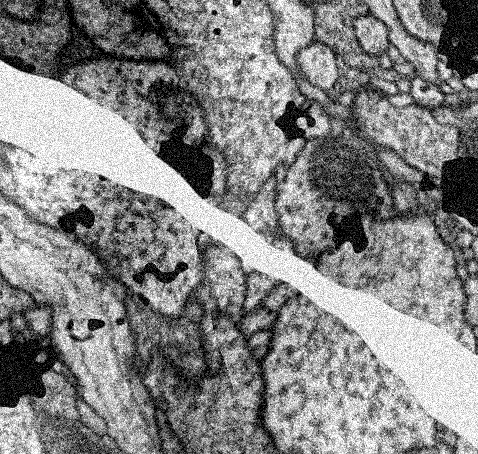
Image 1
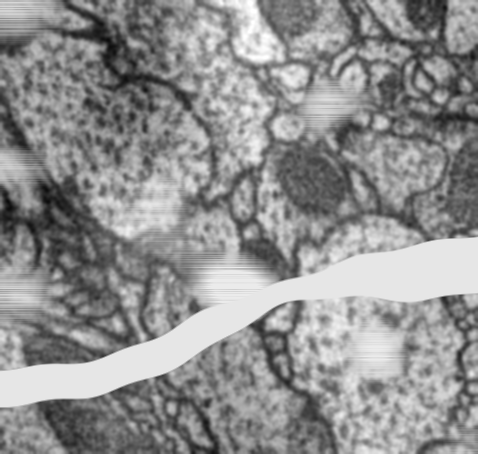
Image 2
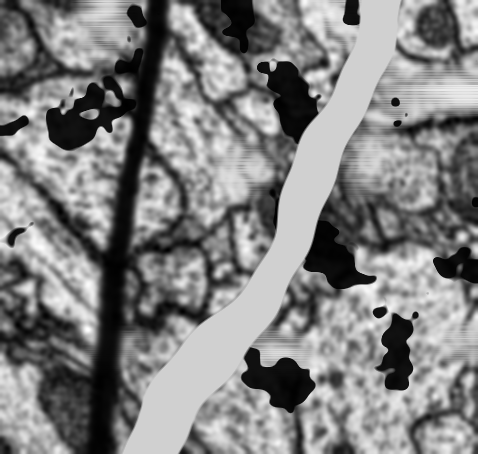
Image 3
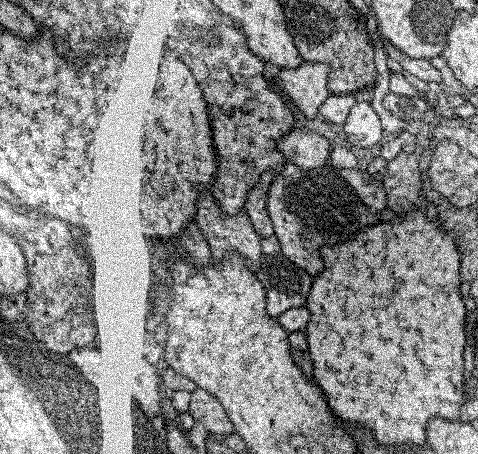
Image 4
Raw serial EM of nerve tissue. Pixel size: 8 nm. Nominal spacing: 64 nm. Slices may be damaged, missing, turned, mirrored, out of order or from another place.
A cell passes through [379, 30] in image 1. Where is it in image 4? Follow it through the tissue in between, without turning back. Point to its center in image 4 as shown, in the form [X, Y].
[364, 129]

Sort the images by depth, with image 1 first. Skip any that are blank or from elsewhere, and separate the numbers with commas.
1, 3, 2, 4

